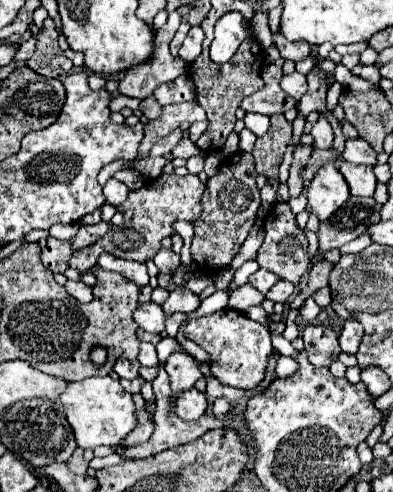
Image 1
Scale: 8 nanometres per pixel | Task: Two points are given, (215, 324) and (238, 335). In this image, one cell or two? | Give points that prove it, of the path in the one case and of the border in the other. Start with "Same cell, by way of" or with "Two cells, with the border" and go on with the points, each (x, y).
Same cell, by way of (226, 333)

